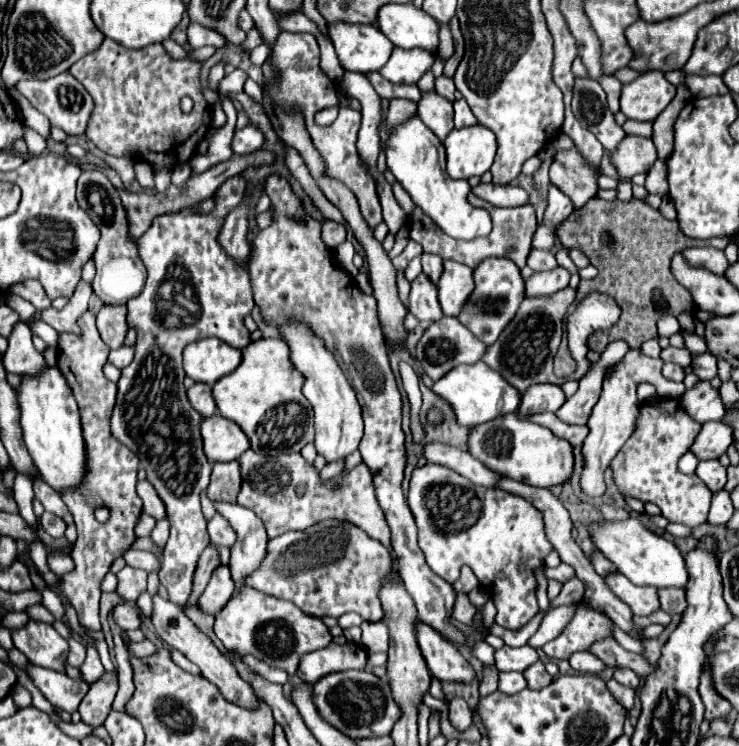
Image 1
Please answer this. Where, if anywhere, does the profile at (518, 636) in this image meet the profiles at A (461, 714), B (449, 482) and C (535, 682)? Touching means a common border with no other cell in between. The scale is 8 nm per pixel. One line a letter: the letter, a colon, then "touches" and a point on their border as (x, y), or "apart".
A: apart
B: touches (516, 629)
C: apart

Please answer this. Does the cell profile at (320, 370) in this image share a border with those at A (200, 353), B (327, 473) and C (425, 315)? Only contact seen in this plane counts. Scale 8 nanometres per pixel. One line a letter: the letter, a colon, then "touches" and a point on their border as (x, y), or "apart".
A: apart
B: touches (336, 459)
C: apart

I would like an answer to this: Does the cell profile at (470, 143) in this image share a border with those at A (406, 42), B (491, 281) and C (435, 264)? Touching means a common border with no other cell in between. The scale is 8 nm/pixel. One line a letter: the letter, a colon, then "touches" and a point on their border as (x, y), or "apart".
A: apart
B: apart
C: apart

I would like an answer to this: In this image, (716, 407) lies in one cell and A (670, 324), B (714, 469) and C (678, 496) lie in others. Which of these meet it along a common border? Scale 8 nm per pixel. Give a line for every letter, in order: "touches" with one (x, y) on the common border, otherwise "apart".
A: apart
B: apart
C: touches (688, 413)

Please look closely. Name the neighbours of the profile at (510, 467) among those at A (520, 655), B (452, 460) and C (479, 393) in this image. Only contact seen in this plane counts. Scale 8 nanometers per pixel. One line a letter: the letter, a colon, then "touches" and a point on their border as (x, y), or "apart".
A: apart
B: touches (483, 463)
C: touches (494, 419)

